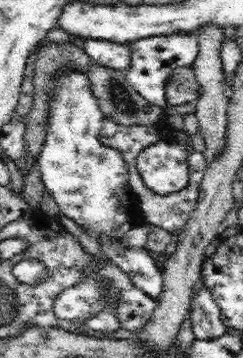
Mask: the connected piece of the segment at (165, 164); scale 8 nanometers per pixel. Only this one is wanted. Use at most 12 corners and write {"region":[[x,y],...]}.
{"region":[[170,138],[140,152],[150,191],[182,191],[192,140]]}

